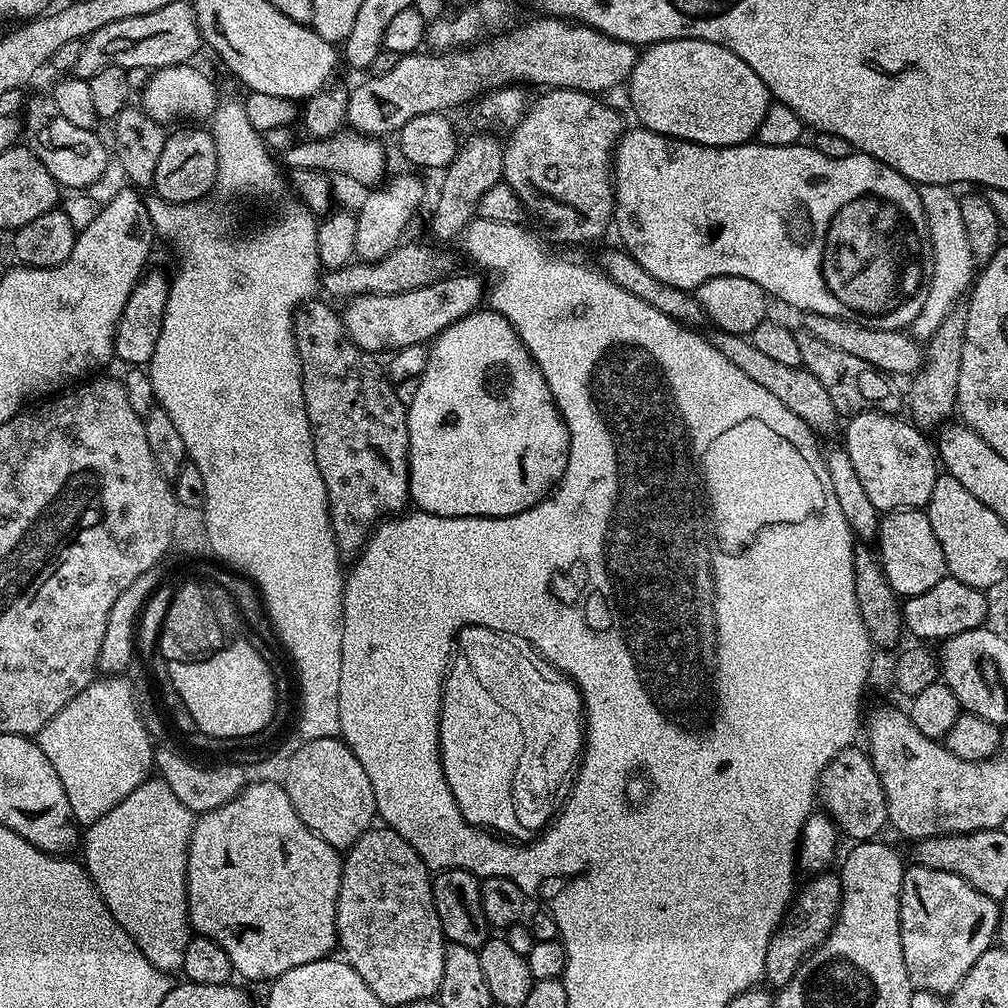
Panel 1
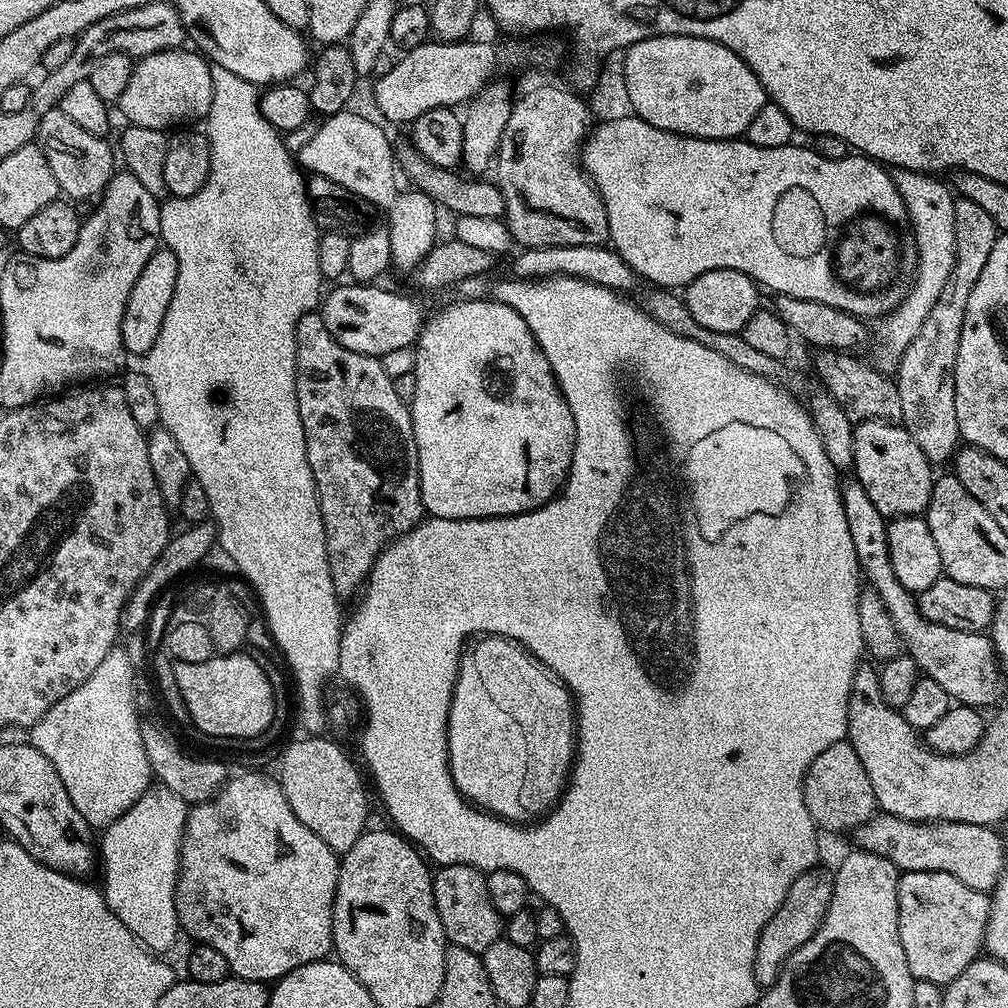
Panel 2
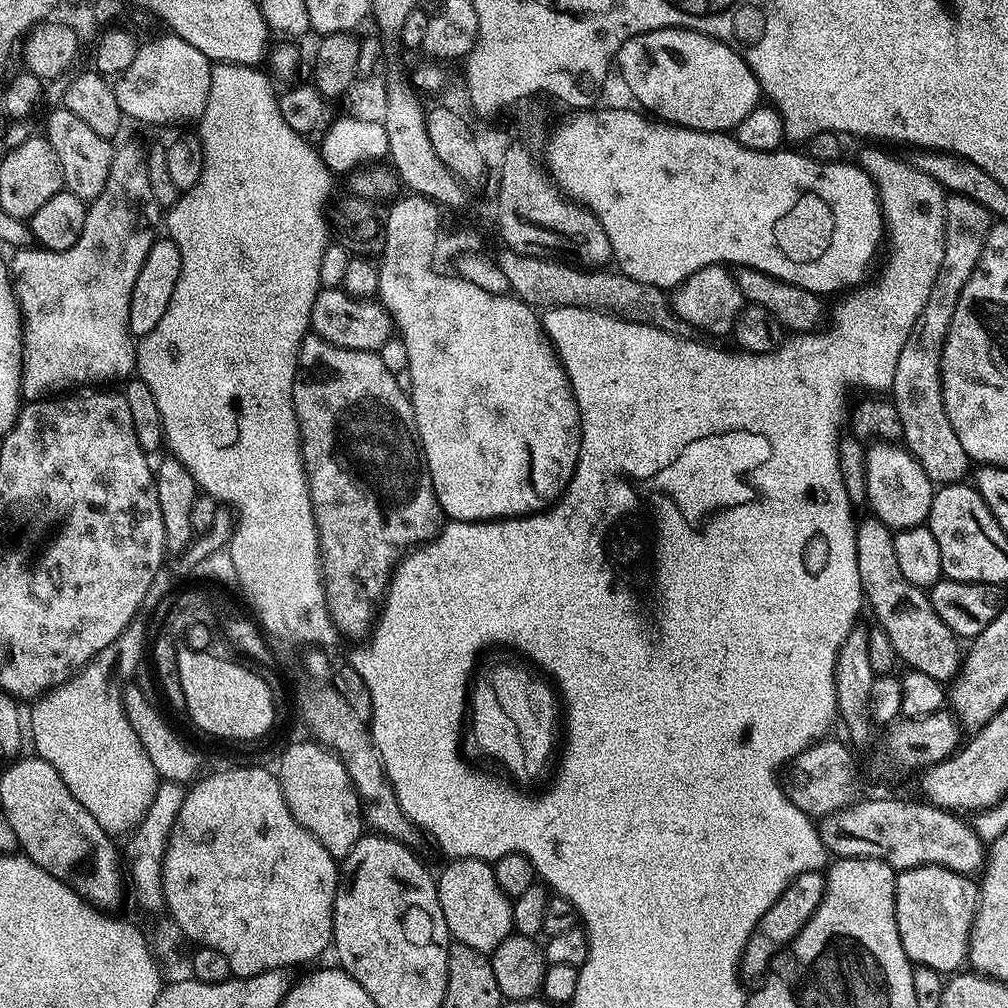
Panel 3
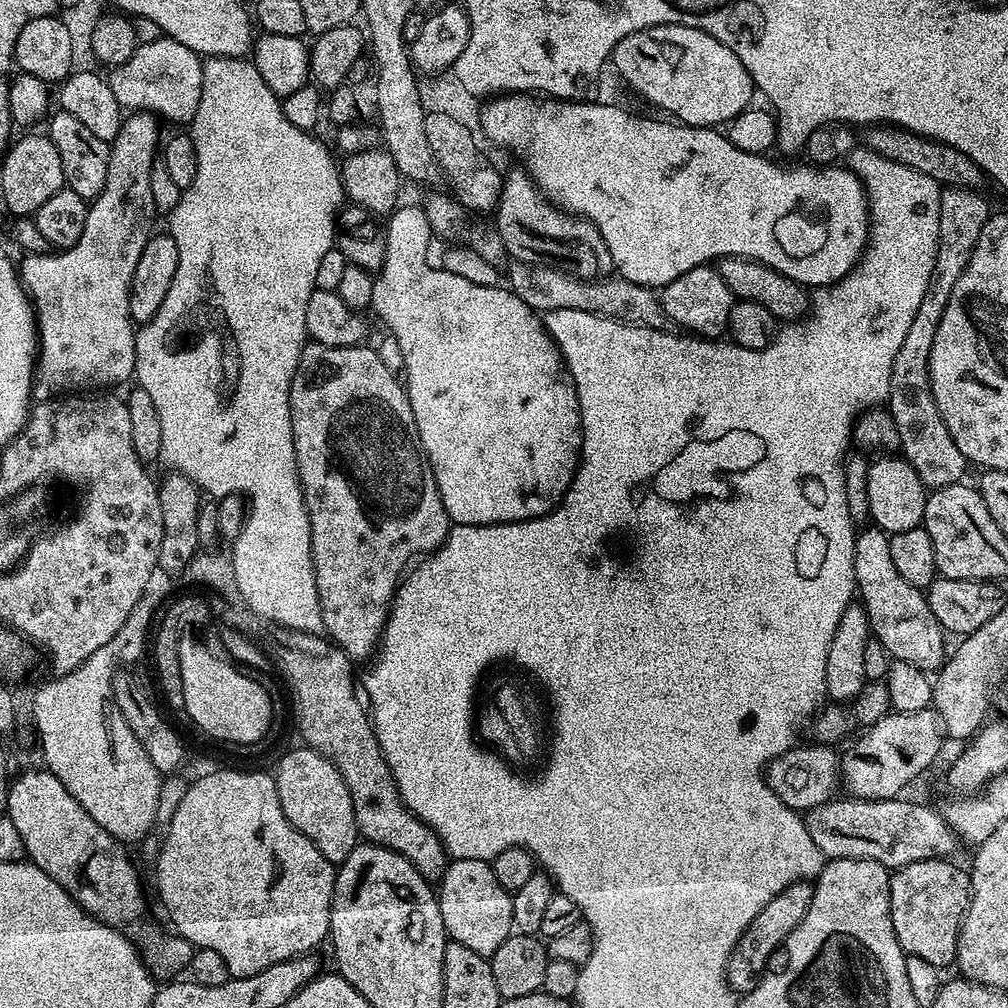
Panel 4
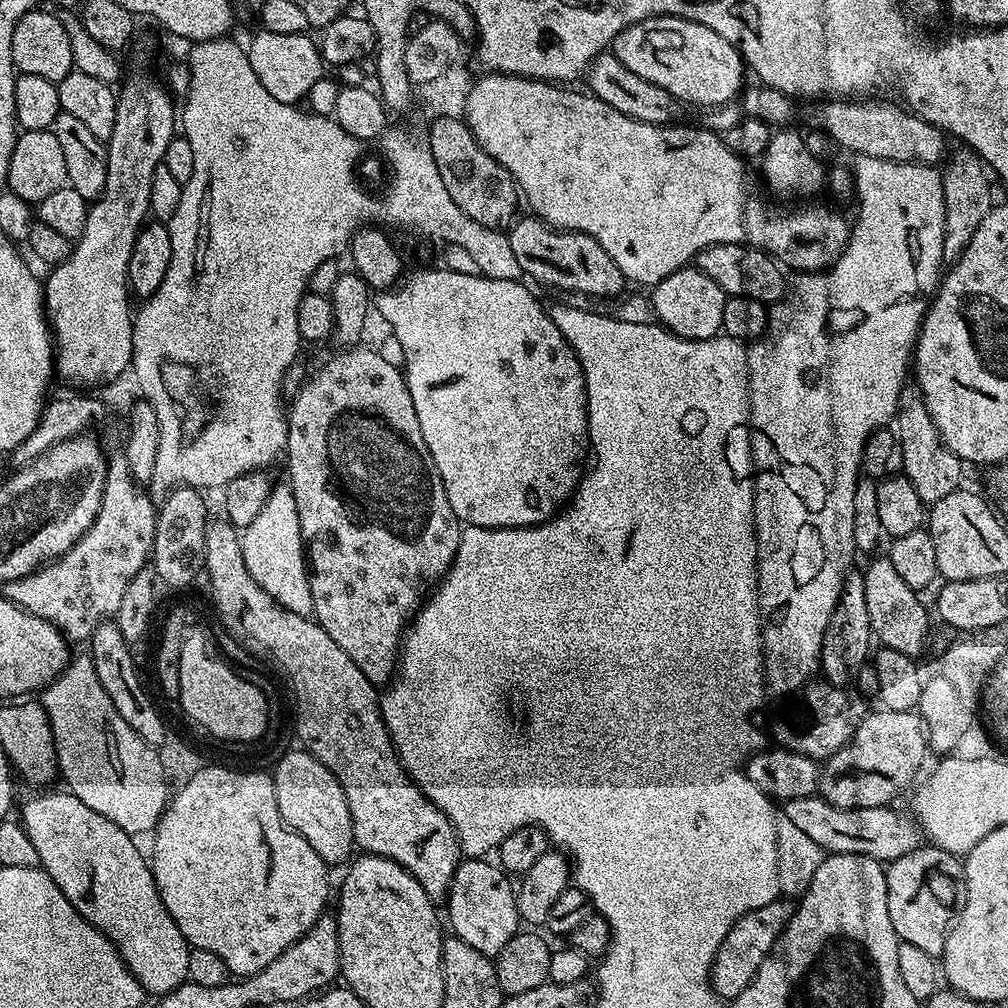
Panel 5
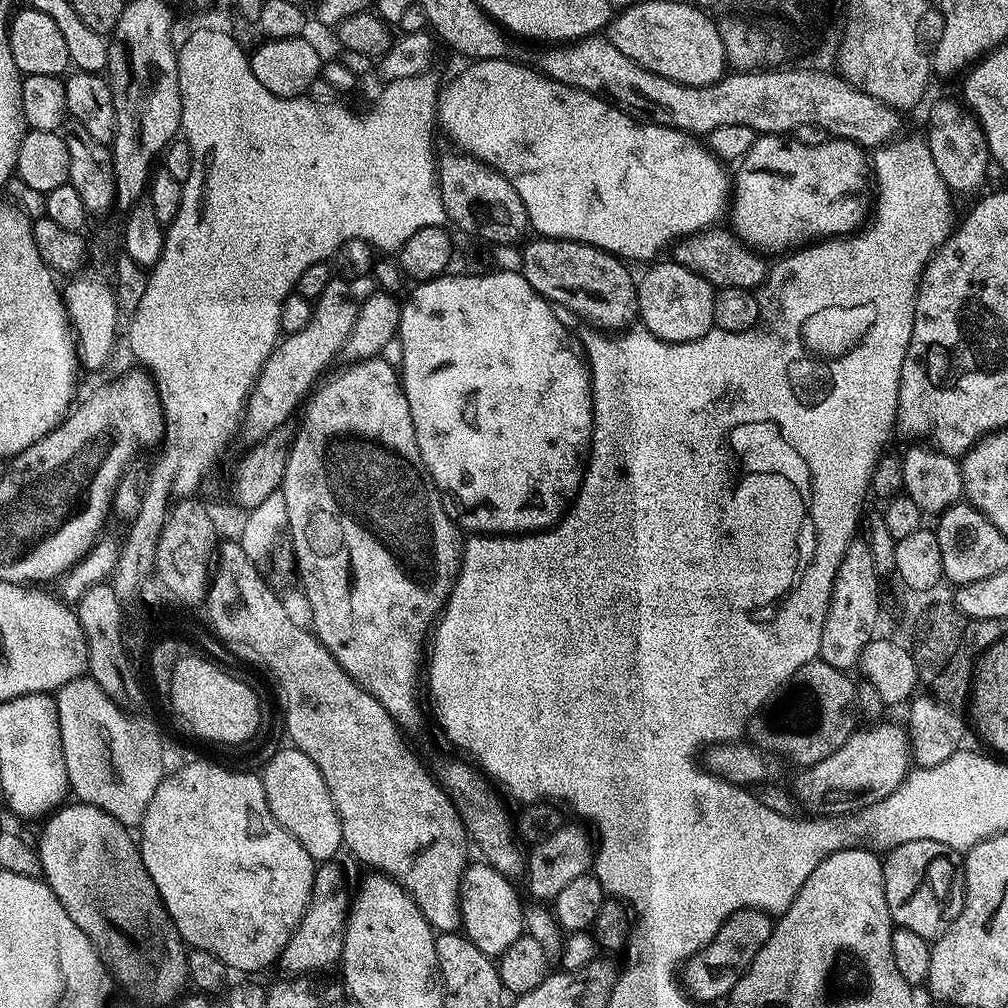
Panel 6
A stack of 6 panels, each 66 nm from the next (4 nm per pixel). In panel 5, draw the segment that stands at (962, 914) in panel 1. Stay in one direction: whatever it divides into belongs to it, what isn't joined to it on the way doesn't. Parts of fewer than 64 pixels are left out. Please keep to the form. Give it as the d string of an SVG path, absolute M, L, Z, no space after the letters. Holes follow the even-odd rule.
M921 846L910 850L910 854L902 854L902 858L887 865L886 902L890 906L890 922L894 922L896 937L905 944L918 946L921 950L926 950L926 954L940 958L944 954L950 916L948 920L947 906L927 888L928 879L935 872L959 877L962 872L961 861L939 846Z

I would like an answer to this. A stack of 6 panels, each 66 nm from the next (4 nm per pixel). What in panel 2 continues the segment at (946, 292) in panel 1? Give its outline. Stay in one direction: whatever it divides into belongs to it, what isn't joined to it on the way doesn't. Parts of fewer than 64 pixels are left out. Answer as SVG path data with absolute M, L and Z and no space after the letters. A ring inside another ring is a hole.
M897 168L894 179L902 194L902 202L908 211L908 222L916 241L915 275L920 275L916 281L911 281L906 295L887 316L879 321L880 346L876 350L875 367L885 374L895 373L900 365L900 355L914 342L914 334L922 330L922 322L938 302L938 294L946 286L956 261L954 246L954 206L957 197L953 189L943 184L943 179L927 172L915 172L905 168Z

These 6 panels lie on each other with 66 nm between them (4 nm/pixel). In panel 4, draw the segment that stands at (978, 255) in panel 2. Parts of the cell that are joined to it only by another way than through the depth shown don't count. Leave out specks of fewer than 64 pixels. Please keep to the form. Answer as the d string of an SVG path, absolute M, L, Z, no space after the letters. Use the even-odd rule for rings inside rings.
M948 186L941 191L938 250L934 270L930 274L930 286L926 286L926 294L922 294L922 306L918 306L918 314L914 314L910 330L906 330L906 339L898 350L898 358L894 358L890 394L886 401L886 411L894 418L894 426L898 426L899 451L903 459L914 466L918 478L922 478L924 487L929 490L961 483L965 479L964 471L970 468L962 450L954 446L954 438L950 438L946 422L942 422L942 414L934 402L928 371L930 346L934 346L938 322L942 322L942 314L946 310L946 302L950 302L954 284L958 278L962 278L962 272L978 246L978 234L982 234L982 226L986 226L990 215L988 204L980 195L979 191L971 188Z

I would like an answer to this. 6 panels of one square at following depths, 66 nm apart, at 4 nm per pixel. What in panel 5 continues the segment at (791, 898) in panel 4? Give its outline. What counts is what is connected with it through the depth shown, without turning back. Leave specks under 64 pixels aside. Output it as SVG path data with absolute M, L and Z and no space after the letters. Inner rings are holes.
M775 900L766 906L758 906L758 910L747 912L742 918L734 922L734 926L722 938L722 946L718 946L718 954L712 960L710 983L713 992L721 1000L733 1000L758 974L758 966L762 966L764 959L772 953L774 942L784 933L784 927L794 911L791 903Z

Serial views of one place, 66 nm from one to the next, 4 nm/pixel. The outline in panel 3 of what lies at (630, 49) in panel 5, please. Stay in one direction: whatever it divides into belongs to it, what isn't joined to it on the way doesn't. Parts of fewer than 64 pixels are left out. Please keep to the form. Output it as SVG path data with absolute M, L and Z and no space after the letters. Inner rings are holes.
M659 28L631 36L616 51L614 64L645 113L679 128L731 133L762 100L760 84L740 53L694 28Z

